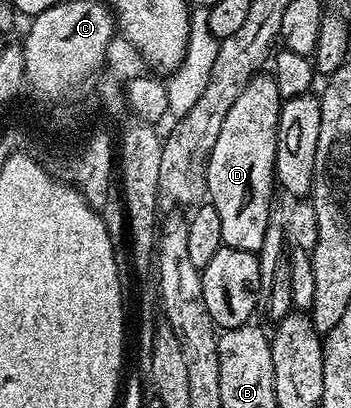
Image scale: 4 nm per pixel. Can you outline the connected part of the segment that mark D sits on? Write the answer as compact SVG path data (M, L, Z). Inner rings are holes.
M261 72L251 78L226 114L226 120L222 120L222 132L218 132L208 157L206 198L218 208L224 245L251 254L262 248L268 222L274 218L272 193L278 190L276 141L281 105L278 84L271 73Z

